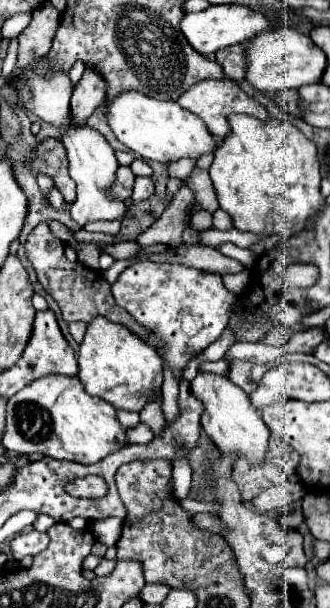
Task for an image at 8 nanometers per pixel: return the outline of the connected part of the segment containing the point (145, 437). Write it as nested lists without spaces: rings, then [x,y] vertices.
[[[139,424],[137,428],[131,428],[131,430],[127,430],[127,436],[129,436],[129,440],[135,444],[147,444],[147,442],[151,442],[153,440],[153,432],[149,430],[149,426],[145,426],[145,424]]]

